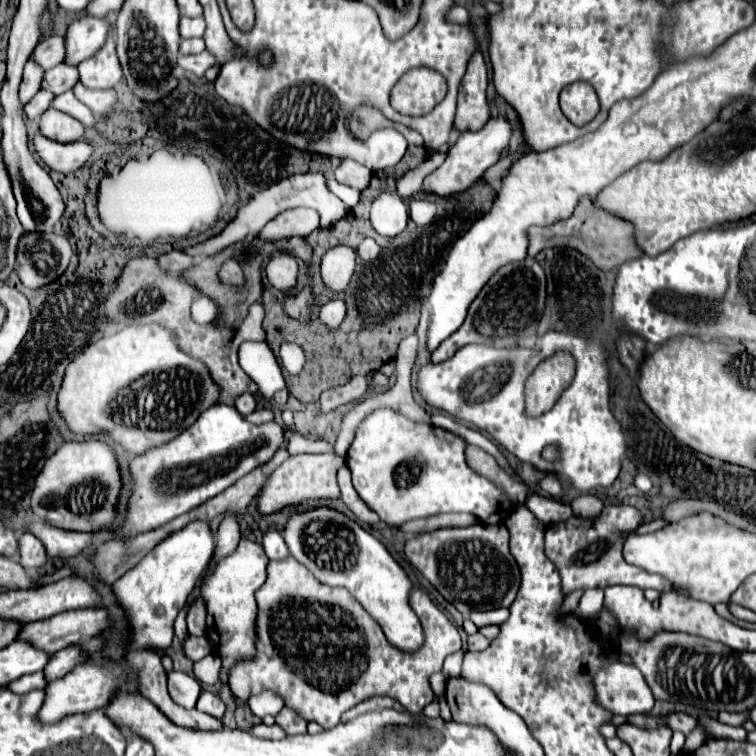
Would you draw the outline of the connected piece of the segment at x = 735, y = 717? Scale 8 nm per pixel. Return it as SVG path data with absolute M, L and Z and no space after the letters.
M720 712L718 720L722 724L730 724L730 726L742 726L742 722L746 720L746 714L732 714L732 712Z

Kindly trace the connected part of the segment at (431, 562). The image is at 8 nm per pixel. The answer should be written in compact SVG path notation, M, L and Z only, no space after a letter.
M474 524L468 528L442 528L410 538L404 552L408 562L466 618L476 610L508 608L520 588L520 568L508 550L504 524Z

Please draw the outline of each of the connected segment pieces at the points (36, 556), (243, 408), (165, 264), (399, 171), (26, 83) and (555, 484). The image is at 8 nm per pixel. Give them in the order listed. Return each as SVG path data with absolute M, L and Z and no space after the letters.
M22 534L18 546L20 546L20 566L24 566L26 570L38 570L46 564L46 550L40 544L40 540L36 540L36 536Z
M242 394L238 400L236 400L236 410L240 414L250 414L252 410L256 408L256 400L252 394Z
M172 250L168 254L162 254L156 258L160 270L176 276L180 272L184 272L184 268L190 268L192 266L192 258L190 256L184 256L182 250Z
M408 146L404 158L392 168L392 170L394 170L394 176L402 176L404 172L412 170L414 166L418 166L418 164L424 162L424 160L426 160L426 152L424 152L422 146Z
M28 60L28 64L24 66L22 84L18 88L18 98L20 98L22 104L26 104L40 90L42 76L44 76L44 70L42 68L36 68L36 64L32 64L32 60Z
M556 474L544 476L542 482L540 482L540 488L542 488L542 492L546 492L552 498L562 498L564 496L564 486L562 486L562 482Z

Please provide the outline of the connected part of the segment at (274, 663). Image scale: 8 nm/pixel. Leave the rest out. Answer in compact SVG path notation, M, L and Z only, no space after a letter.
M292 556L288 560L272 560L268 564L268 578L256 592L256 602L260 610L256 622L258 654L252 662L238 662L232 668L228 682L232 694L246 702L250 696L270 690L284 700L286 708L294 710L306 720L318 722L326 730L336 726L346 710L372 696L390 696L398 700L410 714L422 714L424 706L434 700L434 692L428 682L430 674L440 672L444 658L462 648L460 634L452 622L431 598L414 588L410 594L410 604L422 622L426 642L416 654L396 650L390 646L376 620L372 620L372 616L360 608L346 588L330 588L320 584L312 572L308 572L308 568L304 568L300 562L292 560Z

